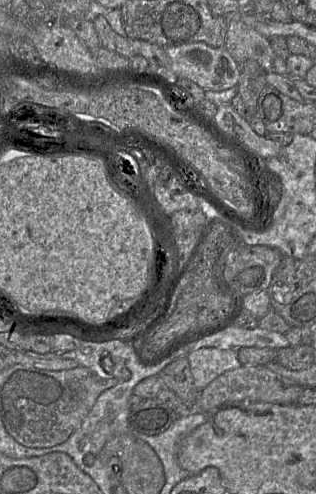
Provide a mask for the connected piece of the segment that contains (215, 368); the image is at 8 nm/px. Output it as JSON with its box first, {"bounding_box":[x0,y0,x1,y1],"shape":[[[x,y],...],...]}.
{"bounding_box":[188,347,242,391],"shape":[[[202,347],[188,354],[191,374],[199,391],[224,372],[242,366],[236,350]]]}

